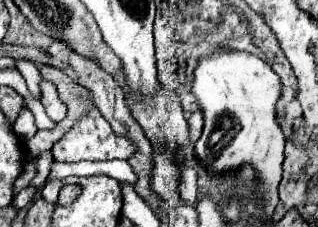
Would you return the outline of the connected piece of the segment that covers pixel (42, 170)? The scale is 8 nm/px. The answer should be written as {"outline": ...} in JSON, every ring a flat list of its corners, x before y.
{"outline":[[46,150,42,152,38,158,36,158,36,176,32,178,30,186,34,186,37,189,37,193,42,188,44,182,46,182,46,176,50,172,50,164,52,164,52,154]]}

